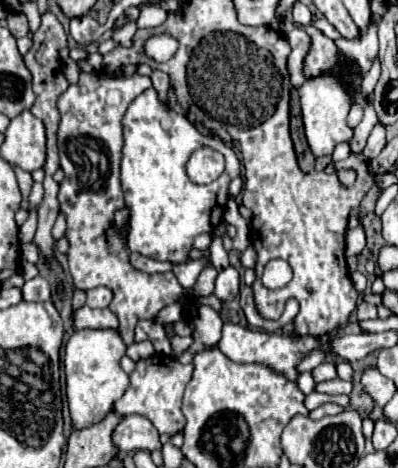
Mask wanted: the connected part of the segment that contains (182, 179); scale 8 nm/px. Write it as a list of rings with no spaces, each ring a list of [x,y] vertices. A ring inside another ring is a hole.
[[[148,88],[142,92],[128,108],[124,120],[124,150],[122,150],[122,190],[126,198],[126,206],[130,208],[130,232],[128,232],[128,248],[132,252],[138,252],[142,256],[148,256],[152,260],[160,262],[172,262],[172,264],[182,264],[190,260],[190,250],[192,242],[198,234],[202,232],[212,232],[214,230],[214,216],[216,224],[222,220],[224,204],[228,200],[228,184],[236,176],[240,176],[240,160],[236,158],[234,150],[228,148],[218,136],[202,136],[184,116],[176,114],[168,104],[160,102],[158,92],[154,88]],[[210,146],[219,151],[225,157],[225,170],[218,180],[206,186],[194,184],[188,174],[186,174],[186,162],[190,154],[196,148]]]

